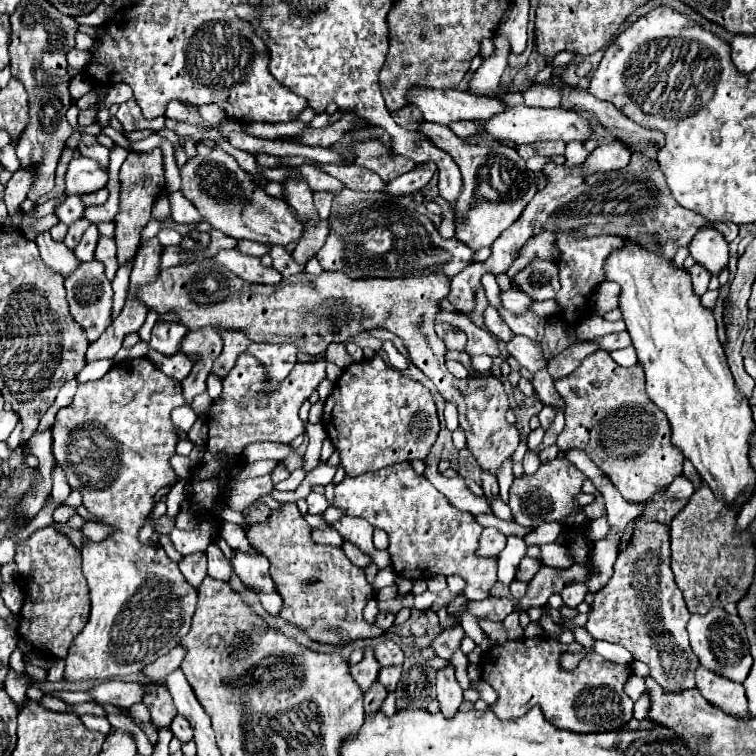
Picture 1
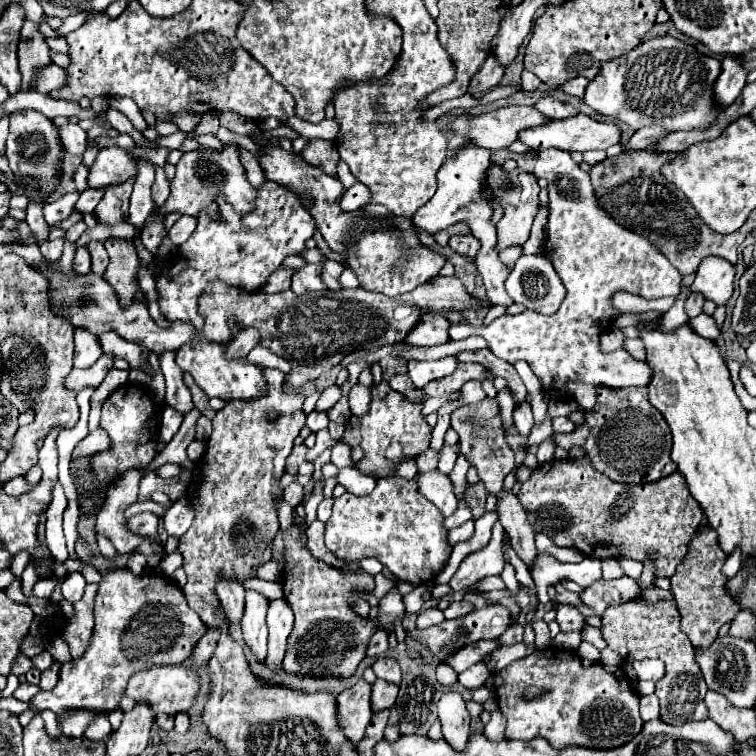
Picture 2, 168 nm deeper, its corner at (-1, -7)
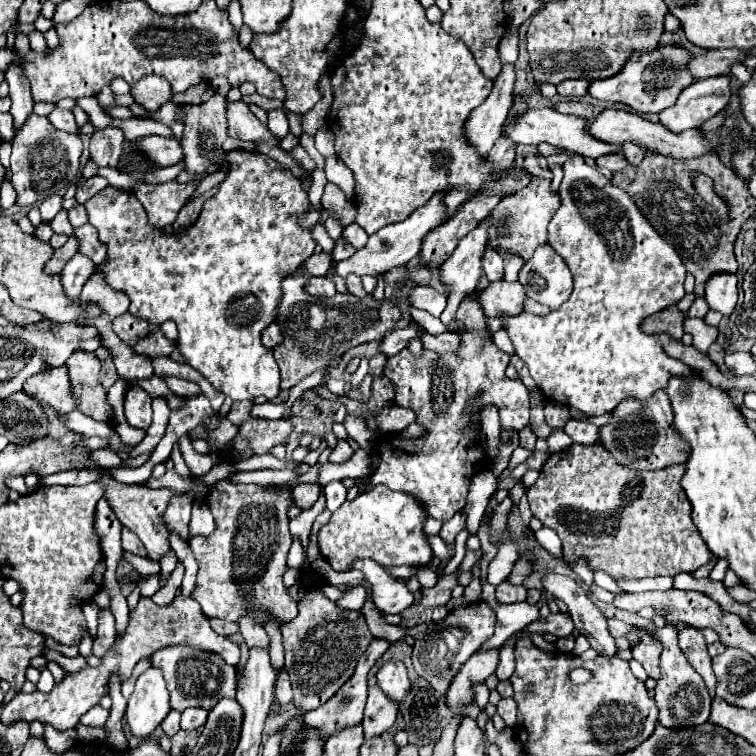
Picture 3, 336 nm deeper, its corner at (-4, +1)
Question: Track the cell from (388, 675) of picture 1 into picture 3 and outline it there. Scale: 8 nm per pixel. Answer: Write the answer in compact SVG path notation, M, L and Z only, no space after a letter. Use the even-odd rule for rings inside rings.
M370 686L362 720L364 738L368 740L372 736L382 736L394 724L396 714L398 714L398 704L396 702L392 704L392 700L388 700L388 696L378 686Z

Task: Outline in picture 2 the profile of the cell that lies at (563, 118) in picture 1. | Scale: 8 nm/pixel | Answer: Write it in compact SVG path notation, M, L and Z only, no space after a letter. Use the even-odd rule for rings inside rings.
M577 114L573 118L563 118L563 120L547 120L545 124L537 126L537 128L527 128L525 132L521 132L519 140L529 146L529 148L559 148L559 150L567 150L567 152L587 152L587 150L607 150L609 146L619 142L619 134L621 130L615 124L603 124L597 120L591 120L585 114Z

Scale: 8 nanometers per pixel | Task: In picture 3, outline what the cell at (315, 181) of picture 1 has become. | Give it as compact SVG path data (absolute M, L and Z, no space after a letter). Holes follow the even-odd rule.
M144 76L136 84L130 86L130 96L136 104L144 106L146 110L158 110L172 98L172 90L166 78L162 76Z

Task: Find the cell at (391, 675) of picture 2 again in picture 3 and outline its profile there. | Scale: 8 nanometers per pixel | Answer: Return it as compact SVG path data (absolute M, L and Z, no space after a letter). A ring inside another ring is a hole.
M400 660L386 662L376 674L376 678L378 678L378 686L382 688L382 692L388 694L388 698L398 704L410 692L410 678L406 674L406 666Z

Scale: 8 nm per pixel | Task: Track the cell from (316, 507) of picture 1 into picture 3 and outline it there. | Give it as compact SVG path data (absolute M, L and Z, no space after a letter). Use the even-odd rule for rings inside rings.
M338 480L330 482L324 486L324 496L326 496L326 508L330 512L336 512L342 506L342 502L346 500L346 488Z

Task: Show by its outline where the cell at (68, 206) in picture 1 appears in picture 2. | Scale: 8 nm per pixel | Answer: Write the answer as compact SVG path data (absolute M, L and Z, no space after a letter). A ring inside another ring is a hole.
M73 192L73 194L61 196L61 198L55 200L55 202L45 204L43 214L45 214L47 224L49 224L49 226L55 226L57 222L65 220L65 218L75 210L75 202L77 202L77 200L79 200L79 192Z

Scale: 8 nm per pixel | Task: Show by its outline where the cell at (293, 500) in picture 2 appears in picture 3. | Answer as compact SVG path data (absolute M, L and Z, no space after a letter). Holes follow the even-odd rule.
M300 484L292 492L292 502L298 508L306 510L306 508L312 508L312 504L318 500L318 496L320 496L320 486L318 484Z

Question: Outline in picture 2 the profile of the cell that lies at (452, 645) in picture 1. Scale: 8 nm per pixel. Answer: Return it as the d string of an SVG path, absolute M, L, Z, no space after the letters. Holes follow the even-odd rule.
M481 640L473 642L473 644L465 644L465 648L459 648L457 652L453 652L453 656L449 656L449 660L445 660L457 674L465 672L471 664L477 664L481 660L485 660L493 650L497 648L497 640Z

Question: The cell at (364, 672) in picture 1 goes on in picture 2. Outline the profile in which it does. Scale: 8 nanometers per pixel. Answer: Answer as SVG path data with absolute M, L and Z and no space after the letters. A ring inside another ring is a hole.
M359 680L353 688L347 688L337 696L339 724L343 726L345 736L353 740L353 744L357 744L363 738L365 728L371 720L369 692L371 692L371 684Z

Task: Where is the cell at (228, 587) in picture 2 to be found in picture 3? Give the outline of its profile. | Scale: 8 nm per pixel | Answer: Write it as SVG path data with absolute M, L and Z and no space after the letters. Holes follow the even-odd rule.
M248 616L240 618L238 624L240 624L242 636L244 636L248 648L264 648L264 650L270 650L270 638L268 638L266 630L260 624L254 624L254 620L250 620Z

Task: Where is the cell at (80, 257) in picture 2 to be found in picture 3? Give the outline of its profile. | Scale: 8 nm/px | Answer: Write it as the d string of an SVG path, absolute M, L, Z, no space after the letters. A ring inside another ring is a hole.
M74 254L74 258L64 266L64 272L62 272L62 286L68 298L76 300L80 296L82 286L86 284L92 270L94 270L94 264L90 258L82 254Z

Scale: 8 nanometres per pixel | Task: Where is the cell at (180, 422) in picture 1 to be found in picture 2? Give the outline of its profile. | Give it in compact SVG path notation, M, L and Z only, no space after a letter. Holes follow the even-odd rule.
M166 405L161 412L161 418L159 417L159 442L169 442L178 432L182 422L183 415Z

